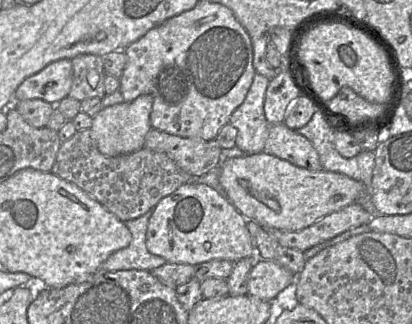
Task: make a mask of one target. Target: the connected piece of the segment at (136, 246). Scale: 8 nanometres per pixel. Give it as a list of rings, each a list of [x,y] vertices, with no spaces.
[[[153,210],[143,216],[124,222],[132,235],[132,241],[126,248],[111,254],[101,265],[100,272],[122,270],[147,270],[163,266],[167,261],[151,254],[146,247],[146,232]]]

